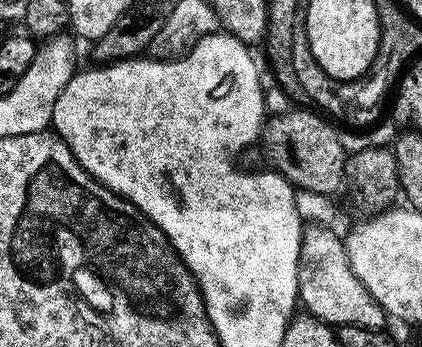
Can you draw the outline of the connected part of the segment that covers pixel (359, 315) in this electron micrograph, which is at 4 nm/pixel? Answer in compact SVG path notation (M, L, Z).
M321 227L308 230L301 242L301 251L303 256L300 258L298 267L297 281L299 291L299 301L306 309L312 318L322 321L332 327L360 327L362 329L373 329L376 331L382 330L387 323L387 316L383 308L372 299L367 288L356 279L352 274L352 269L348 263L346 246L344 242L333 233L327 233Z

